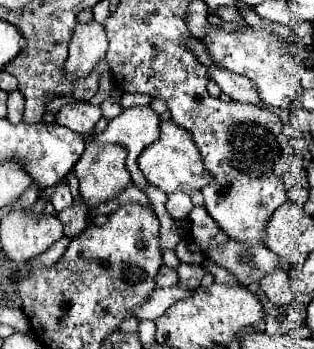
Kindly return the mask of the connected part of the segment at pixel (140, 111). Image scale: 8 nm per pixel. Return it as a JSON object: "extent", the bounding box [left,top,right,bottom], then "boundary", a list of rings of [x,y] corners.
{"extent":[86,106,160,188],"boundary":[[[134,106],[122,110],[116,118],[112,118],[106,130],[98,136],[86,136],[86,140],[96,142],[116,142],[128,148],[128,172],[132,182],[138,188],[146,188],[146,180],[138,168],[140,152],[160,138],[160,114],[156,114],[150,106]]]}

